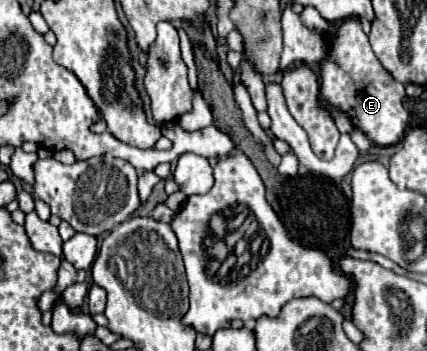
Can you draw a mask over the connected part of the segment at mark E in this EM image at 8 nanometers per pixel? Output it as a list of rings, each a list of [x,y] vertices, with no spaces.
[[[347,18],[337,26],[329,52],[319,62],[319,82],[319,98],[323,104],[349,114],[353,126],[373,144],[393,146],[403,138],[409,124],[409,112],[403,106],[405,86],[393,80],[393,76],[379,64],[357,18]]]

